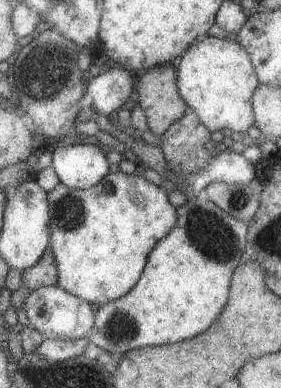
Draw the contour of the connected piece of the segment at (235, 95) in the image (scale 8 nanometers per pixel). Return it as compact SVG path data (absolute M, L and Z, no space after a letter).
M204 36L192 42L180 56L176 78L180 97L206 129L222 138L239 137L253 125L250 100L258 84L248 54L235 40Z

